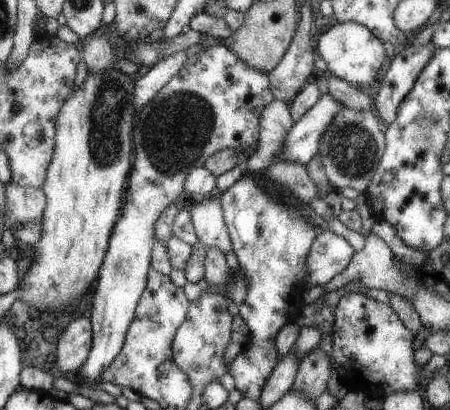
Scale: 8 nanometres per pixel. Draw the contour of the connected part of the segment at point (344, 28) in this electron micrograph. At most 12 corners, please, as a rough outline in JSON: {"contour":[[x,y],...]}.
{"contour":[[356,22],[317,33],[332,76],[360,88],[384,61],[378,37]]}

